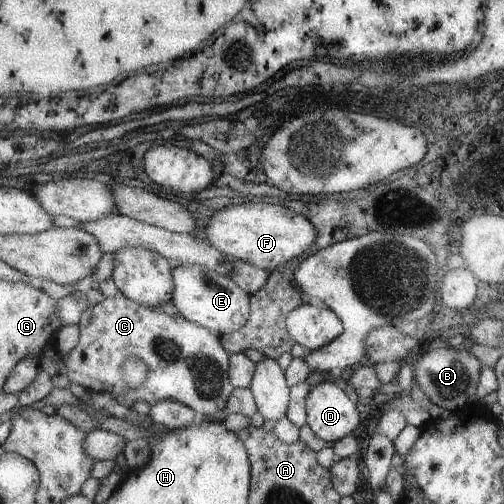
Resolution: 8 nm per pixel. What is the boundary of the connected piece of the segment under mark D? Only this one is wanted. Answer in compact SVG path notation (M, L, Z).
M324 381L311 387L305 398L306 423L317 438L335 442L345 434L352 434L359 424L359 412L345 392L331 381Z

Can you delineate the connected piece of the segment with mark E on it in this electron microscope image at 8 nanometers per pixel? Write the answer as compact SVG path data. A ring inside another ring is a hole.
M181 264L171 269L173 290L169 304L175 307L177 315L192 323L205 327L216 335L224 335L245 324L249 314L249 295L243 292L227 276L208 270L205 266Z

